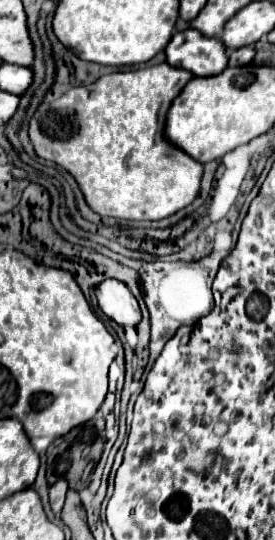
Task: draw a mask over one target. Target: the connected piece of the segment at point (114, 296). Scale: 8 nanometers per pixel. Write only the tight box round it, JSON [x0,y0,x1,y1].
[97,278,141,326]

